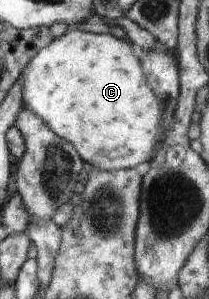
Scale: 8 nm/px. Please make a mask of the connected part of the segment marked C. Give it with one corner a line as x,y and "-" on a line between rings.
68,28
63,36
53,39
53,42
49,46
45,46
43,50
39,50
37,56
33,56
33,60
30,60
29,64
25,65
20,76
21,84
23,84
23,108
29,108
29,111
37,114
38,118
43,120
49,130
53,130
57,136
61,136
63,140
67,140
67,142
73,144
73,148
77,150
79,156
85,162
93,164
94,168
109,172
115,172
123,168
143,169
154,157
157,150
160,149
161,141
164,139
165,128
163,128
163,120
161,120
162,106
160,105
160,101
157,100
155,92
145,82
141,61
133,54
133,49
134,46
130,42
123,42
123,40
115,38
110,33
95,34

